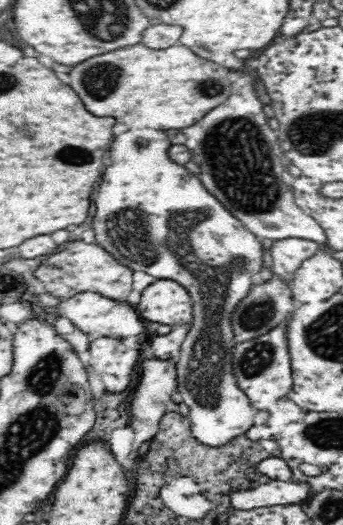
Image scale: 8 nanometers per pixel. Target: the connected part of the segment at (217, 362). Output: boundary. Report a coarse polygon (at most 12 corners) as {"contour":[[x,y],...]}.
{"contour":[[164,131],[110,143],[97,245],[178,281],[176,362],[193,436],[222,447],[256,409],[230,315],[267,246]]}

